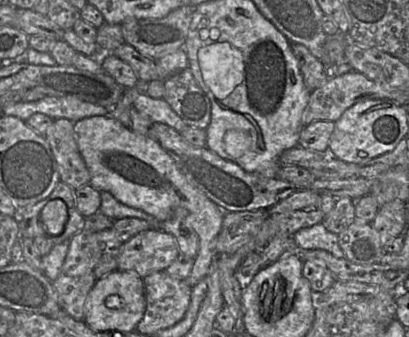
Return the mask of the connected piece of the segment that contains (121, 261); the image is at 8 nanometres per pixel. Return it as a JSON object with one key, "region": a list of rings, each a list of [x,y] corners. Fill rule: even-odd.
{"region":[[[151,228],[123,243],[116,257],[118,270],[135,271],[144,278],[165,271],[180,255],[173,235]]]}

